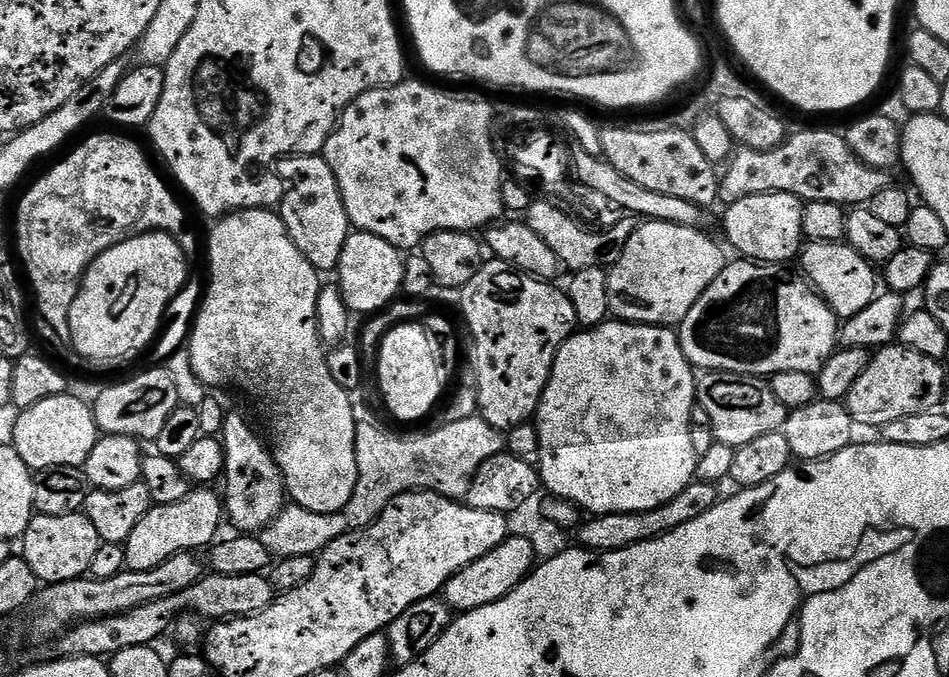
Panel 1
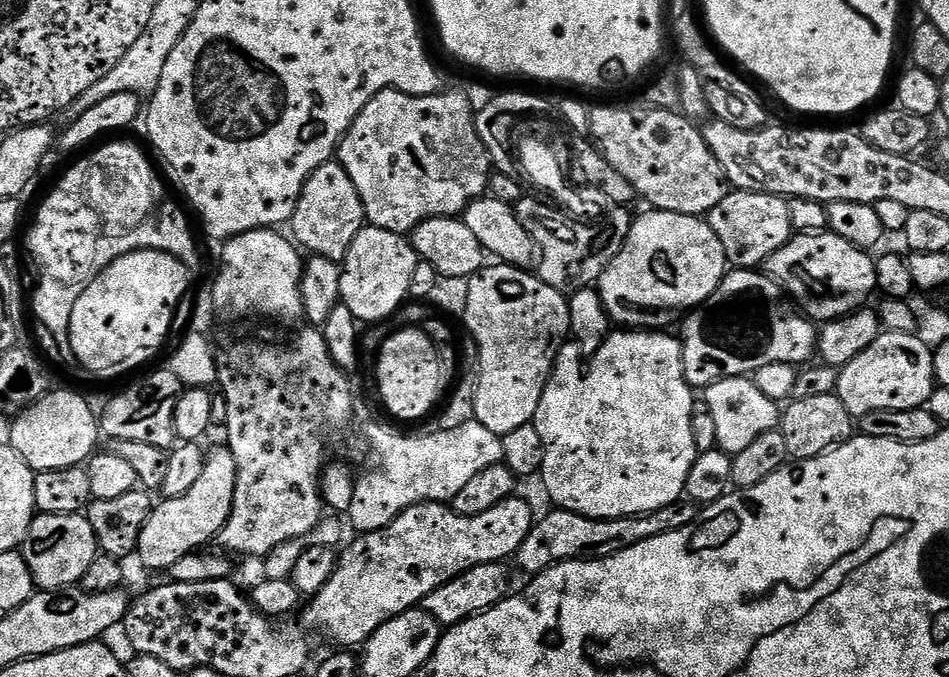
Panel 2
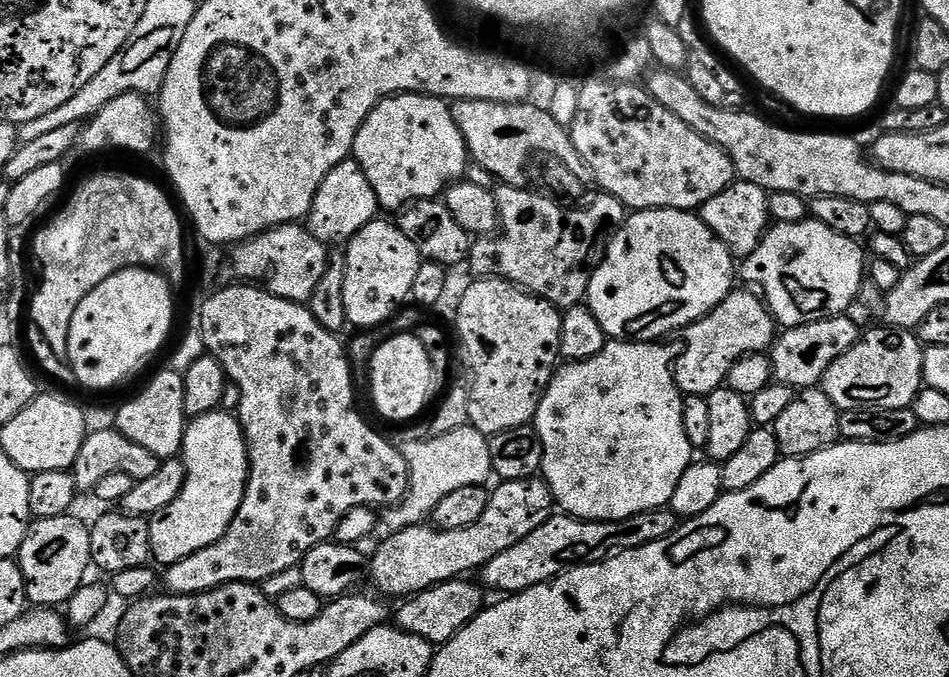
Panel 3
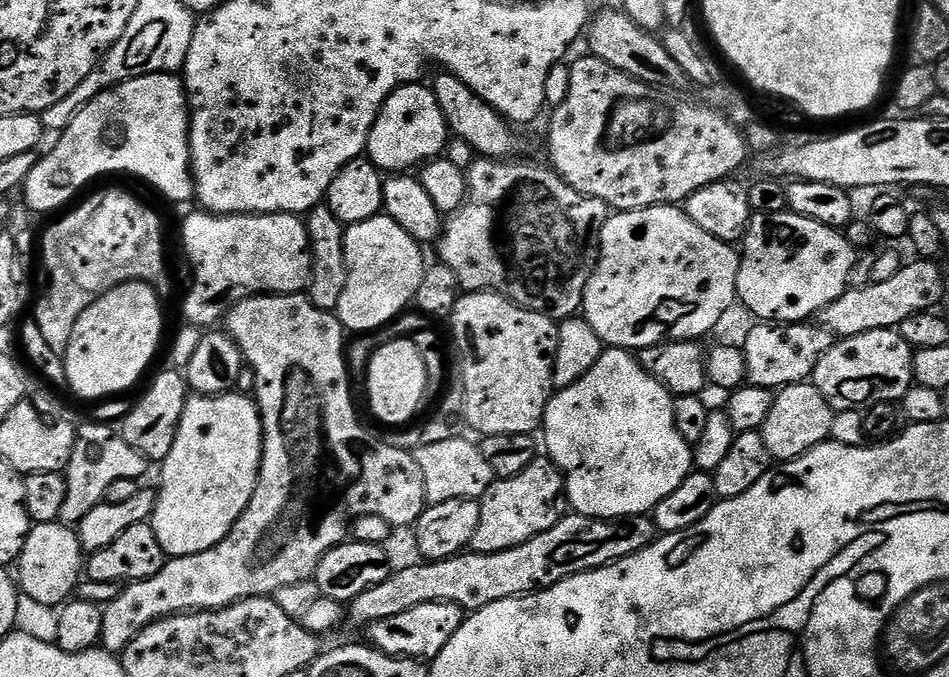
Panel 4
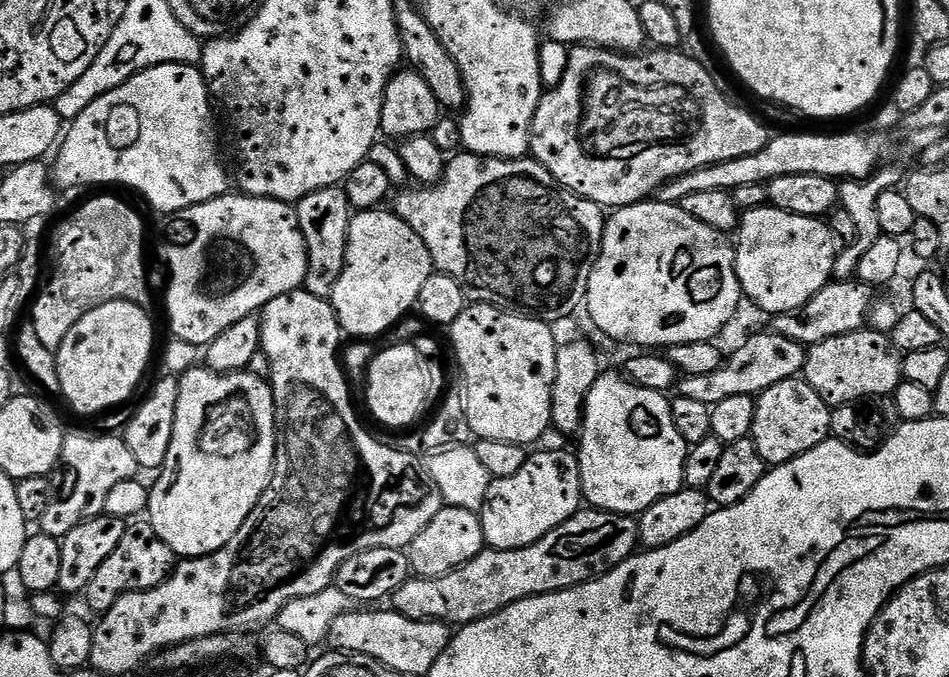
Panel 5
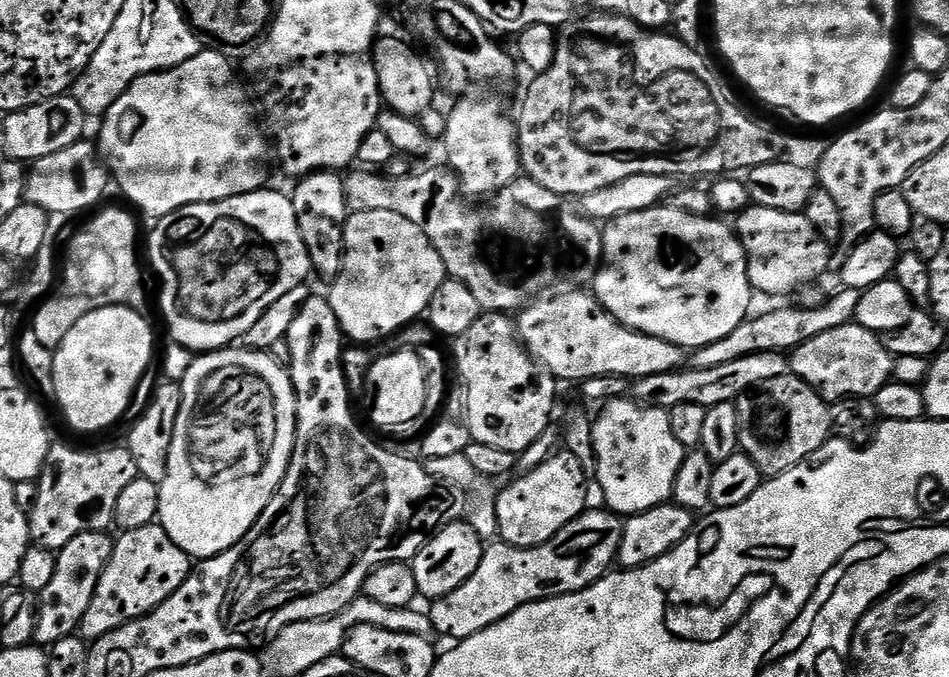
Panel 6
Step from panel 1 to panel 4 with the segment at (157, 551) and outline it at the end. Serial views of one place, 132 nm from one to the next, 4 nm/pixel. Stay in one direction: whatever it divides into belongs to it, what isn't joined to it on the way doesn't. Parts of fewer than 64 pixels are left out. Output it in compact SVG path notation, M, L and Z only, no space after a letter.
M233 390L224 396L192 394L182 410L182 422L178 426L174 446L170 446L170 454L166 454L159 465L160 488L156 492L156 509L150 521L165 557L202 554L202 550L218 546L218 542L230 534L254 494L264 449L262 422L255 399L251 395L239 396L238 393Z

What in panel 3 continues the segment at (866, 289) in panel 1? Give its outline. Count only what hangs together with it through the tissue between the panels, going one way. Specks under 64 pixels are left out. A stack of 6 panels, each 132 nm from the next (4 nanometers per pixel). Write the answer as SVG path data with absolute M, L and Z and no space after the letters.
M811 218L793 224L773 223L758 250L743 257L745 285L758 289L781 329L847 313L848 307L857 303L866 279L866 260L864 264L860 244L859 239L838 234Z

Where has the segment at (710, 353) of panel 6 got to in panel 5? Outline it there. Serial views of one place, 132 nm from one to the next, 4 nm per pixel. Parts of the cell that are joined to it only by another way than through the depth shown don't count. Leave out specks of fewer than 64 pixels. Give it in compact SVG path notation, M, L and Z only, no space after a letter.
M833 279L825 288L818 290L818 294L814 294L814 298L806 302L806 306L793 312L783 312L781 316L772 316L770 328L782 338L811 346L823 340L838 338L842 334L861 331L869 319L873 303L874 292L868 285L852 280Z

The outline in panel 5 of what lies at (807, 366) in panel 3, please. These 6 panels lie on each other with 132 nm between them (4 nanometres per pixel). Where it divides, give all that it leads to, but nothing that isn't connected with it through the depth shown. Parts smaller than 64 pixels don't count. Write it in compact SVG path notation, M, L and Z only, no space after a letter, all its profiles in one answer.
M765 330L757 336L750 337L713 373L684 376L679 381L678 392L679 395L697 402L706 402L710 406L724 401L725 398L731 398L734 394L757 397L761 392L770 390L770 386L778 386L778 382L797 379L804 371L805 355L805 345L794 342L790 338L782 338L777 332Z

